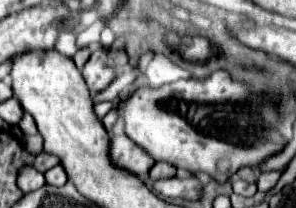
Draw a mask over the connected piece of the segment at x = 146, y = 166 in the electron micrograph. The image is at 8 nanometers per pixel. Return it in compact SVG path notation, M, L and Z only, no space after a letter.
M126 135L112 137L110 155L116 165L126 167L134 175L138 173L138 177L146 175L154 165L154 159L142 147L134 145L134 141L130 141L130 137L126 137Z

